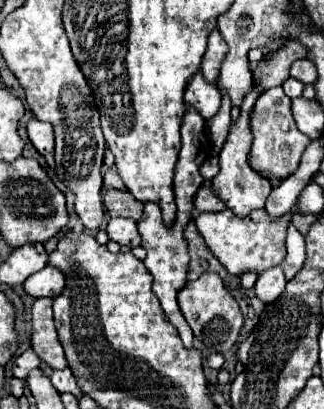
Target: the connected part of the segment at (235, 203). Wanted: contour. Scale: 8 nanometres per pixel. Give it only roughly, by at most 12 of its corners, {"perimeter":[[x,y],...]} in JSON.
{"perimeter":[[245,97],[219,153],[215,195],[239,217],[265,205],[271,183],[255,173]]}

